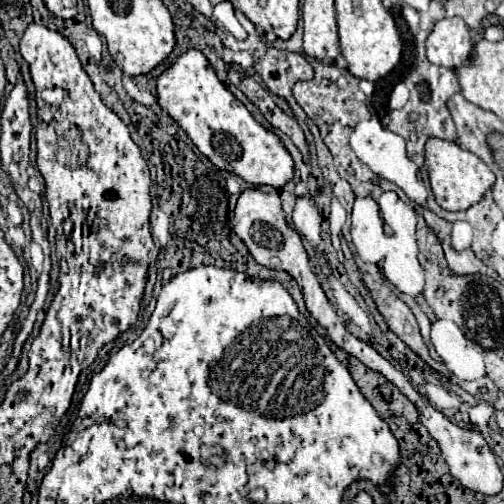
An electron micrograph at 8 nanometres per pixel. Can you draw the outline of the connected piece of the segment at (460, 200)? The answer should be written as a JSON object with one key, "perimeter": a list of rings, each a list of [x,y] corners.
{"perimeter":[[[430,137],[426,141],[426,171],[436,203],[446,211],[462,211],[472,207],[494,185],[494,173],[480,157],[462,149],[458,143],[444,141],[438,137]]]}

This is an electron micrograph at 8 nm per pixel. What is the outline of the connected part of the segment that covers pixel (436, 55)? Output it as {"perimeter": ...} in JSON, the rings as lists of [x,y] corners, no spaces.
{"perimeter":[[[460,17],[440,19],[426,37],[426,57],[434,65],[458,69],[472,55],[470,29]]]}

